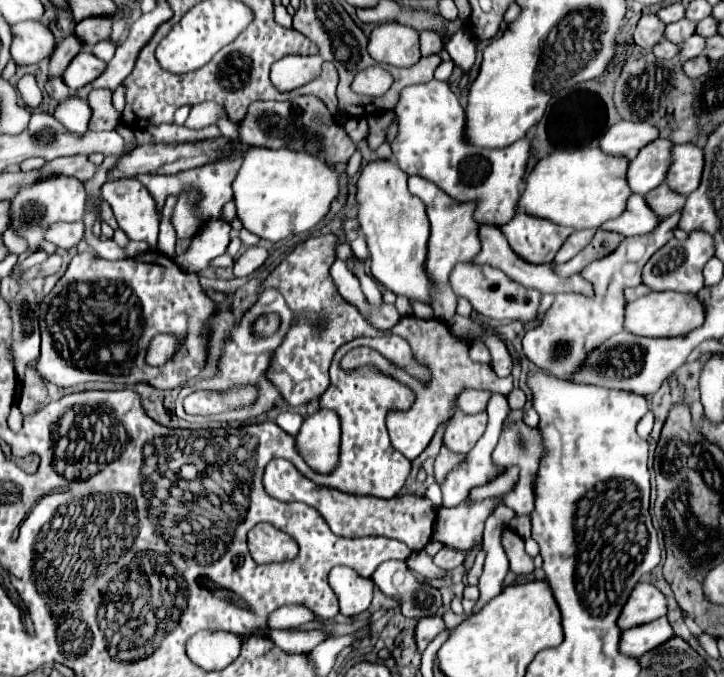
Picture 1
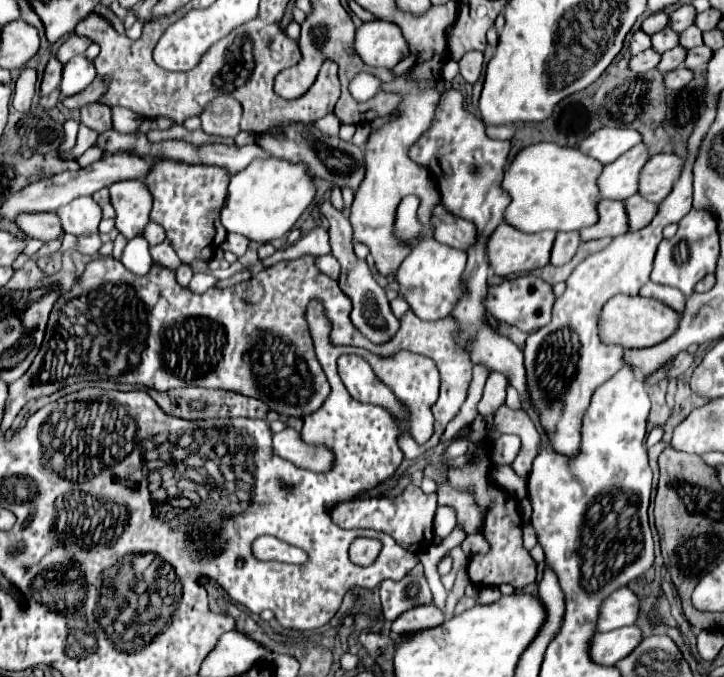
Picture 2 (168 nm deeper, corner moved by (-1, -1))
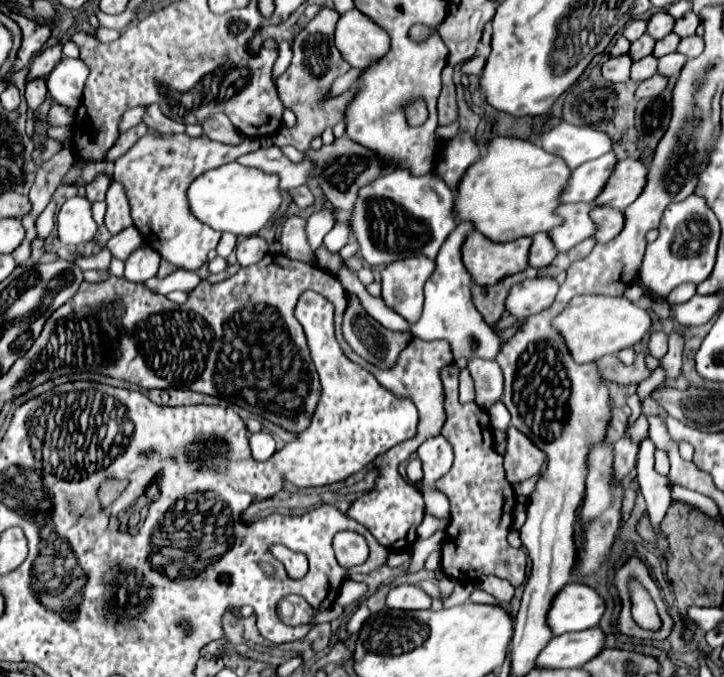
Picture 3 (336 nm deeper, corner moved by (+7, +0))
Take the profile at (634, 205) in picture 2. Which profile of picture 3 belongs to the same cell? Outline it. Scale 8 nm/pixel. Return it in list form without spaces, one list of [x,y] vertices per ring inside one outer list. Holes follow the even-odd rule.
[[[593,208],[591,210],[591,220],[597,226],[595,240],[597,244],[603,244],[619,234],[619,228],[623,228],[623,212],[613,210],[613,208]]]

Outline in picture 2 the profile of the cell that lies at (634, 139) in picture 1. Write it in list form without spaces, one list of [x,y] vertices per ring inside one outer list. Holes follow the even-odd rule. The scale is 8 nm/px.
[[[601,127],[599,133],[591,133],[591,137],[587,137],[587,141],[583,141],[583,145],[579,145],[579,149],[607,165],[641,141],[643,141],[641,133],[635,129]]]

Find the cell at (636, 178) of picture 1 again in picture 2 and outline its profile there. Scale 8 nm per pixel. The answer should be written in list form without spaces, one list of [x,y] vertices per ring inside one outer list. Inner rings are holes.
[[[639,143],[635,149],[629,149],[619,157],[619,161],[613,161],[607,165],[599,177],[599,191],[603,193],[603,199],[621,199],[633,197],[639,191],[639,177],[643,165],[649,161],[649,149],[647,145]]]

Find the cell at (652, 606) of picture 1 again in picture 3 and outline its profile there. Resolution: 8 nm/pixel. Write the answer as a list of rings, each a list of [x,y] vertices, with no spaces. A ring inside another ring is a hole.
[[[569,582],[555,594],[551,602],[547,612],[547,626],[555,636],[565,632],[579,632],[597,626],[603,612],[603,598],[593,588]]]

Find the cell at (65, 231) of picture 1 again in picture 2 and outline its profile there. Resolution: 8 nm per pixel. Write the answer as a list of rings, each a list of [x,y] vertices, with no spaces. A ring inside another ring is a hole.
[[[35,213],[35,215],[23,215],[19,217],[17,225],[33,239],[39,239],[43,243],[49,243],[53,239],[59,239],[63,233],[61,221],[55,213]]]

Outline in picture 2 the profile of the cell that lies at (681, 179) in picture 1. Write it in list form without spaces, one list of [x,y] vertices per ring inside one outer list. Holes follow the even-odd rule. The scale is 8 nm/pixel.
[[[675,153],[653,155],[643,167],[639,193],[653,203],[661,203],[671,193],[675,181],[681,177],[683,163],[685,159]]]

